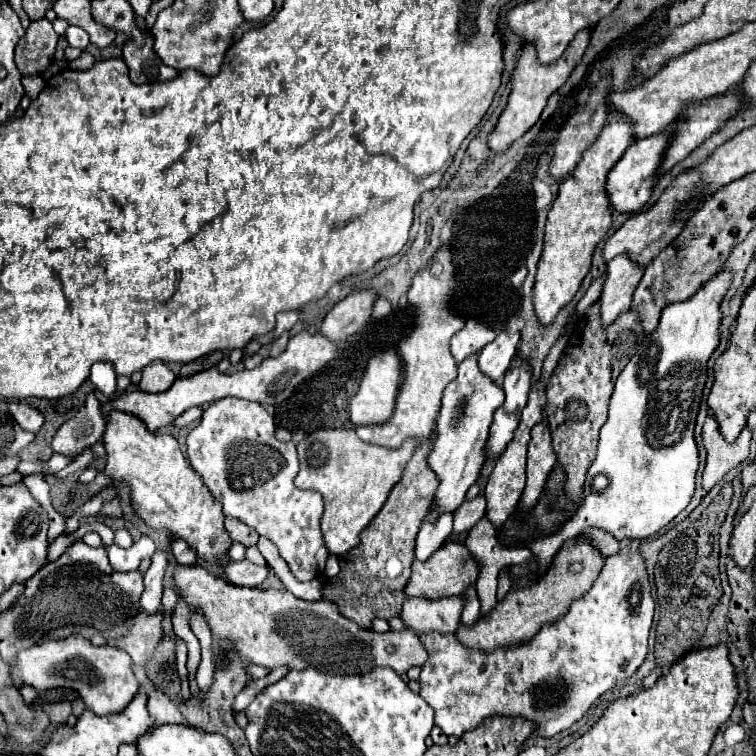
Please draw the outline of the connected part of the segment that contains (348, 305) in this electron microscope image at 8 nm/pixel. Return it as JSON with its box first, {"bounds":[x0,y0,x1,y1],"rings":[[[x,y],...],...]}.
{"bounds":[320,290,378,342],"rings":[[[362,290],[362,292],[352,292],[344,300],[340,300],[328,314],[326,318],[334,320],[324,320],[320,326],[320,334],[328,338],[330,342],[344,342],[348,336],[354,332],[362,330],[366,322],[370,320],[372,304],[378,298],[374,290]]]}

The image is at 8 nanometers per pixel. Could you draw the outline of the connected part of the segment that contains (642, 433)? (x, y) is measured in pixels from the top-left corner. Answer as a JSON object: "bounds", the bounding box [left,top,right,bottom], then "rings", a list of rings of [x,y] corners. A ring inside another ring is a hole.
{"bounds":[529,272,732,575],"rings":[[[722,272],[720,276],[708,280],[698,290],[698,294],[694,294],[686,302],[676,302],[672,306],[666,306],[660,316],[660,324],[656,332],[644,338],[638,352],[632,356],[632,360],[626,364],[626,368],[618,376],[612,398],[610,398],[608,420],[600,428],[598,456],[588,470],[588,480],[584,488],[584,494],[586,494],[584,504],[564,524],[564,528],[534,541],[529,546],[537,558],[541,575],[551,564],[562,544],[568,538],[574,538],[588,528],[600,528],[604,532],[610,532],[616,540],[650,538],[660,528],[664,528],[668,522],[672,522],[688,506],[694,494],[694,478],[698,470],[698,448],[694,442],[694,424],[696,424],[696,414],[698,414],[698,406],[700,406],[700,398],[702,398],[702,390],[706,382],[706,362],[710,354],[716,350],[718,340],[720,340],[718,326],[720,326],[722,316],[720,316],[718,306],[720,306],[722,296],[728,290],[730,278],[732,278],[730,272]],[[598,474],[606,474],[610,480],[608,488],[602,492],[592,490],[592,480]]]}

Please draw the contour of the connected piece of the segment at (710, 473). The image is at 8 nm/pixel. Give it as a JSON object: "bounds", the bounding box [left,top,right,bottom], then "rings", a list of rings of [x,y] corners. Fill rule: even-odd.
{"bounds":[702,416,750,490],"rings":[[[712,416],[706,418],[702,428],[702,448],[706,450],[706,466],[702,472],[704,490],[712,490],[712,486],[720,482],[728,470],[738,468],[748,458],[750,438],[750,430],[744,428],[732,444],[724,444],[724,440],[720,440],[720,432],[716,432]]]}

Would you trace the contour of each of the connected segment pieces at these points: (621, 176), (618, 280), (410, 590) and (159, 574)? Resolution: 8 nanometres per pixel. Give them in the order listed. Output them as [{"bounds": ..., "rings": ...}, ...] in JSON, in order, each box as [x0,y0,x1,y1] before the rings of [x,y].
[{"bounds":[606,130,668,212],"rings":[[[666,130],[662,134],[638,140],[636,144],[628,146],[628,150],[616,162],[616,166],[608,172],[606,196],[608,196],[612,210],[616,210],[616,212],[638,212],[650,200],[652,188],[658,182],[658,178],[652,176],[652,172],[656,172],[656,164],[660,164],[660,148],[664,148],[664,136],[668,136]]]},{"bounds":[596,256,642,328],"rings":[[[616,256],[606,264],[606,280],[596,300],[604,328],[612,324],[622,312],[628,310],[632,292],[636,290],[640,276],[642,276],[642,270],[632,268],[632,264],[624,260],[624,256]]]},{"bounds":[404,542,478,600],"rings":[[[446,542],[438,552],[434,552],[426,562],[412,562],[412,576],[404,588],[406,596],[420,596],[428,600],[438,600],[446,596],[460,596],[470,584],[476,582],[478,568],[470,558],[470,552],[460,542]]]},{"bounds":[140,552,168,614],"rings":[[[156,552],[152,556],[152,566],[144,576],[144,592],[142,592],[142,598],[140,598],[140,610],[144,614],[158,614],[160,612],[162,578],[164,578],[166,566],[168,566],[166,552]]]}]

